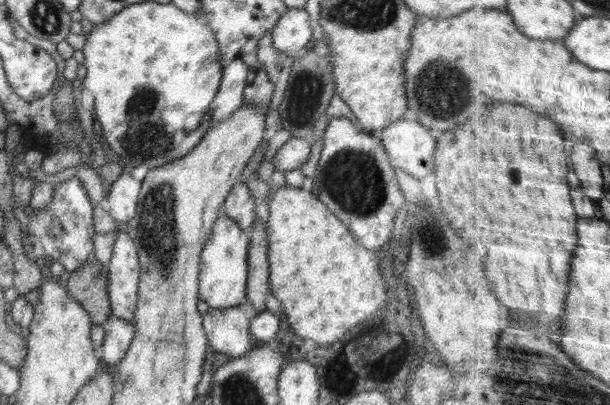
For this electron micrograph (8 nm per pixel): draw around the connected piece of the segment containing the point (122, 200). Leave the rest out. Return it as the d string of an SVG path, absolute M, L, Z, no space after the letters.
M128 170L121 173L110 185L105 207L116 222L126 223L135 218L141 187L142 182L133 179Z

